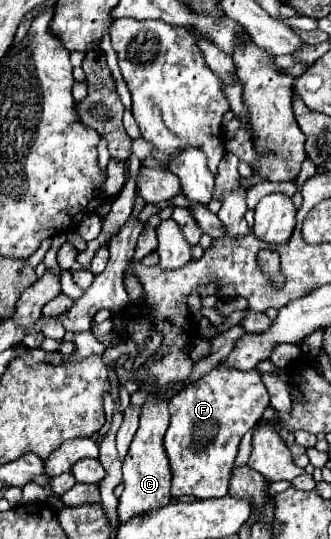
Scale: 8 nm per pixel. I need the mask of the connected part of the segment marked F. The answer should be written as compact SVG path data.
M218 363L198 381L170 399L170 427L164 447L172 467L172 497L194 495L198 499L228 495L230 475L240 439L252 429L268 407L268 391L256 371L240 371Z

